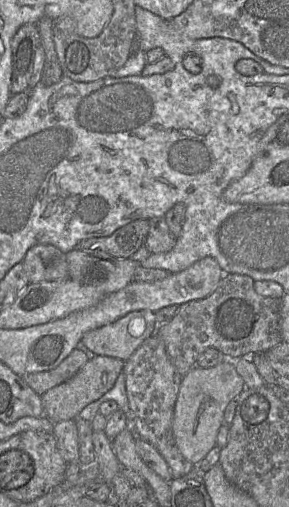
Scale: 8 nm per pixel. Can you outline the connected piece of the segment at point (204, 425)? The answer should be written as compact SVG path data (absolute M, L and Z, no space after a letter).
M225 359L211 368L194 366L180 384L176 399L172 431L181 454L197 466L216 445L216 438L223 423L228 403L245 389L244 380L237 373L234 361Z

